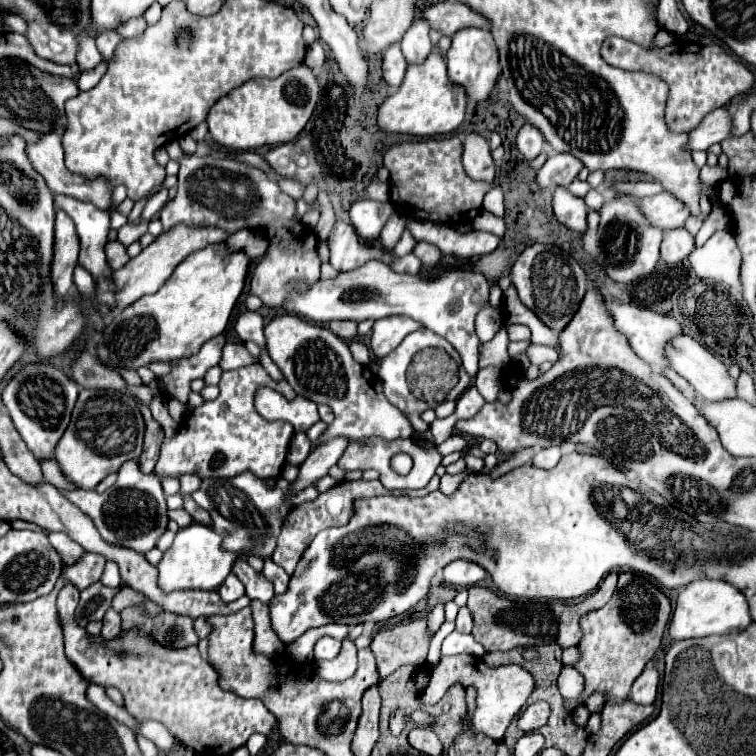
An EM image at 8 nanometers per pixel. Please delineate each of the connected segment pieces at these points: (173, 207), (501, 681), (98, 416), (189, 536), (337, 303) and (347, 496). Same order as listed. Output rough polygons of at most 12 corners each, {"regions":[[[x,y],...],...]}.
{"regions":[[[180,158],[176,222],[266,230],[250,294],[282,308],[320,278],[294,200],[234,158]],[[440,658],[420,700],[436,704],[455,683],[474,686],[469,730],[498,742],[532,694],[518,664]],[[82,390],[56,446],[62,472],[94,490],[142,454],[138,402]],[[192,522],[158,564],[158,584],[216,590],[242,552]],[[380,260],[294,292],[312,322],[408,316],[478,372],[488,280]],[[380,480],[340,482],[282,522],[272,560],[292,576],[320,530],[346,526],[358,498],[438,490],[386,490]]]}

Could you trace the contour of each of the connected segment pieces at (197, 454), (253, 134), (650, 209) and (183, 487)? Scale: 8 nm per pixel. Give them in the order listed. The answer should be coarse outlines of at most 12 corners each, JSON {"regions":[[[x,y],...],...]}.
{"regions":[[[260,364],[222,372],[220,396],[164,440],[154,474],[278,476],[294,434],[240,400],[296,392]],[[304,64],[254,78],[214,102],[214,142],[290,142],[320,98]],[[670,192],[642,198],[646,218],[662,230],[684,226],[690,210]],[[190,474],[180,478],[180,492],[192,494],[200,488],[200,478]]]}

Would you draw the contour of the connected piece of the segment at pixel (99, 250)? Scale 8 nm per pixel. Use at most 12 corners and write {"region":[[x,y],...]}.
{"region":[[70,196],[56,208],[76,224],[80,260],[94,280],[112,278],[104,244],[110,214]]}

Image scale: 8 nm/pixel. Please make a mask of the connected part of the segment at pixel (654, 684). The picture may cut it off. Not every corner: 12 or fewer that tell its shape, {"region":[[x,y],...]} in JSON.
{"region":[[652,664],[634,682],[630,698],[654,704],[660,682]]}

